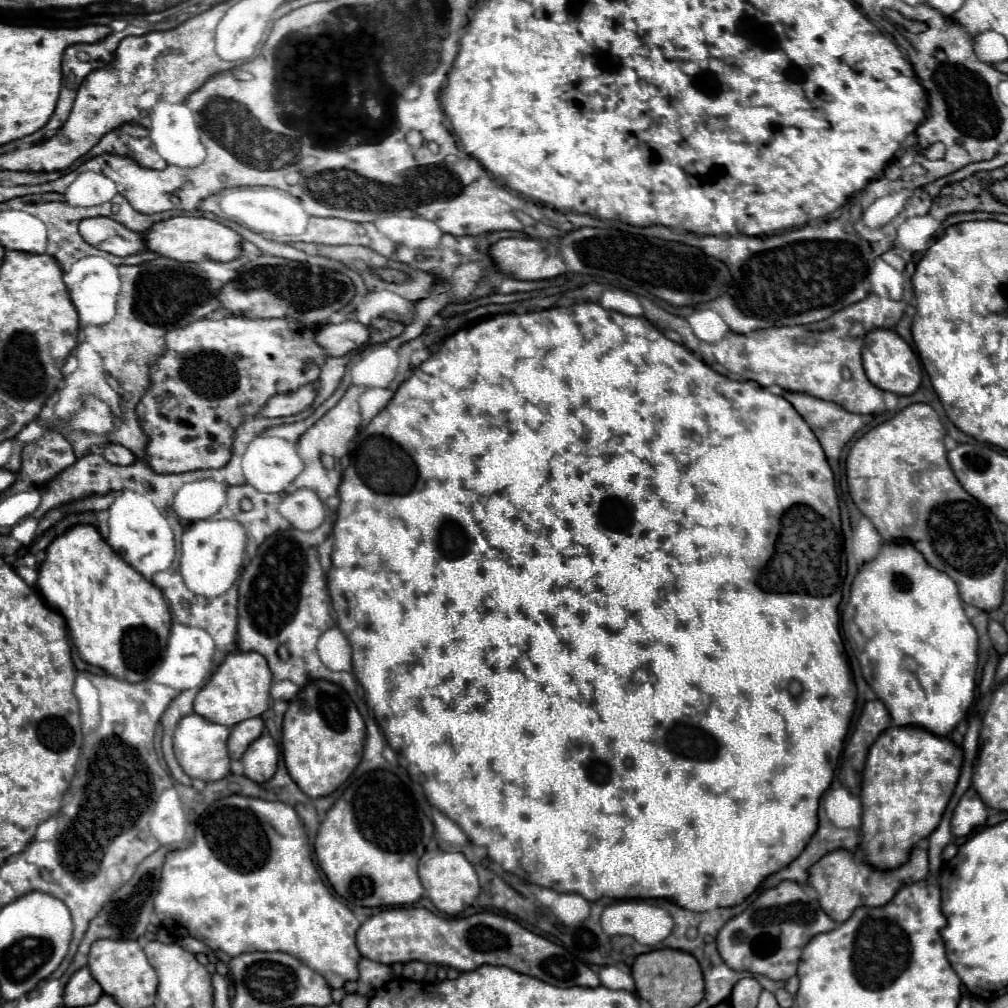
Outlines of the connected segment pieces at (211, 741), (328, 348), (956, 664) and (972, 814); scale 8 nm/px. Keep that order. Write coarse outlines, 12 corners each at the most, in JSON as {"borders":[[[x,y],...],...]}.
{"borders":[[[190,713],[174,731],[180,767],[202,781],[230,773],[230,729]],[[358,321],[316,327],[316,343],[342,357],[364,343],[370,331]],[[884,541],[850,603],[896,725],[950,733],[978,633],[956,583]],[[970,787],[952,815],[952,835],[968,835],[988,817]]]}

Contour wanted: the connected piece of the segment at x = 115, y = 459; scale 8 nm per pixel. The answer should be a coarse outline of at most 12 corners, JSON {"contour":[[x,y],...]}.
{"contour":[[106,443],[102,455],[110,463],[130,465],[134,455],[118,443]]}

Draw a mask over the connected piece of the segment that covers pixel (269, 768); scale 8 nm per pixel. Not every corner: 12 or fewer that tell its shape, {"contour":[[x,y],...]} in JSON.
{"contour":[[268,733],[242,757],[244,775],[256,783],[272,779],[278,747]]}

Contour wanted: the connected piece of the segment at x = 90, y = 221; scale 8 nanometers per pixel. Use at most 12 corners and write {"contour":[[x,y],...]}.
{"contour":[[110,217],[78,223],[86,243],[126,257],[144,249],[140,233]]}

